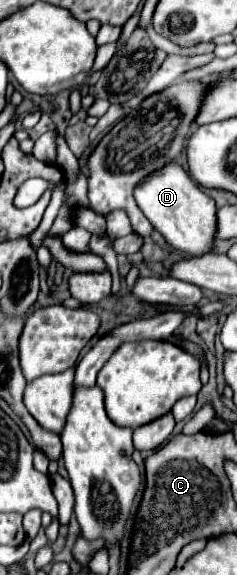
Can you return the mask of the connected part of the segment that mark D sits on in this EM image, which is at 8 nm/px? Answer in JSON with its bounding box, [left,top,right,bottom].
[133,162,217,256]

